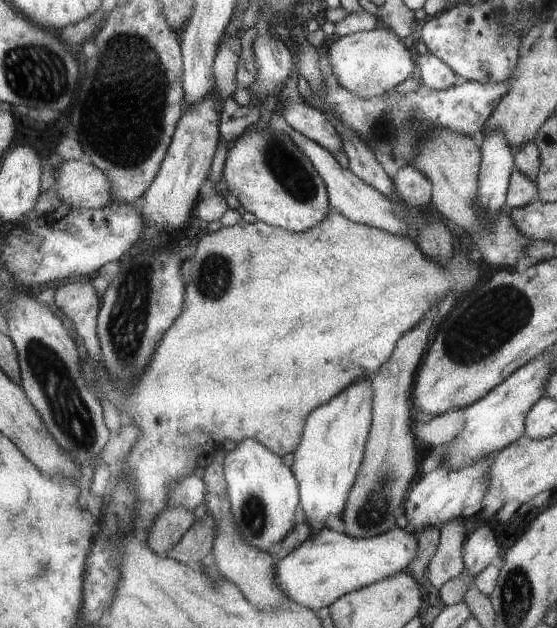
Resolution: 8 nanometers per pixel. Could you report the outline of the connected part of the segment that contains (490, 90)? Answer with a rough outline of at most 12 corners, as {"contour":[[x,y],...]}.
{"contour":[[326,47],[307,104],[400,167],[442,131],[482,132],[514,79],[361,97]]}

